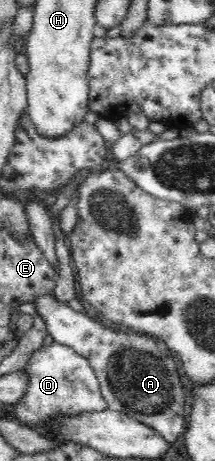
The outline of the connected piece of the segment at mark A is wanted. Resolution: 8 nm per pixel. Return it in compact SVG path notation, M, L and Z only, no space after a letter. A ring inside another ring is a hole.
M52 293L35 298L33 303L54 341L71 347L87 359L98 377L107 409L149 425L171 445L181 433L185 433L185 393L177 372L178 359L163 349L157 339L127 328L125 332L114 331L86 313L59 302Z

